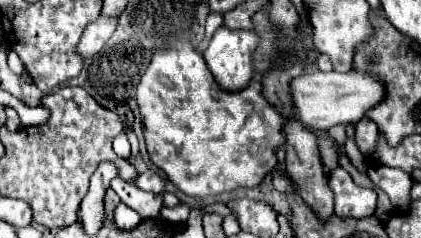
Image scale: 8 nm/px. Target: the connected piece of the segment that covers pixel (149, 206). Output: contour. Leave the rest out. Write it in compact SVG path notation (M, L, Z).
M116 177L114 181L120 181L118 187L114 183L114 189L120 191L120 201L126 203L130 209L134 209L142 219L156 218L162 208L162 196L148 191L142 191L124 179Z

